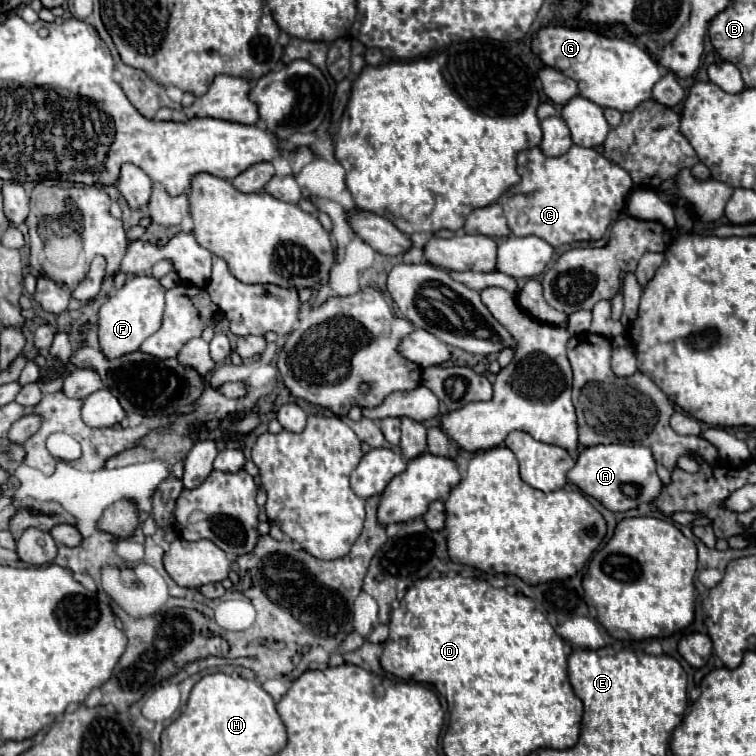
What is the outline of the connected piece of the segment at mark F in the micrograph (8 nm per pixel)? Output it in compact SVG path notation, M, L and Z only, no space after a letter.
M153 275L131 277L99 311L99 343L105 355L127 355L127 351L137 351L141 343L161 327L161 317L165 309L165 287Z

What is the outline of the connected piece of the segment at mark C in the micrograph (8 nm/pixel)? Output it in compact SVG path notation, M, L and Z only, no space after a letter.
M573 145L561 157L545 157L539 147L517 155L521 181L499 197L507 225L515 237L539 235L553 247L579 241L599 241L613 219L625 207L625 197L633 189L629 173L595 149Z

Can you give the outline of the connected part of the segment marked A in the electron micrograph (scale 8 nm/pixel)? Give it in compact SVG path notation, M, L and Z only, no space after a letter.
M599 445L587 447L579 453L575 467L569 471L569 481L575 483L585 495L597 499L609 511L629 511L641 503L651 503L663 489L655 471L657 463L649 447L629 445Z

